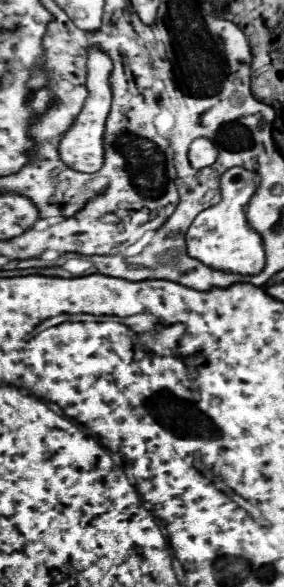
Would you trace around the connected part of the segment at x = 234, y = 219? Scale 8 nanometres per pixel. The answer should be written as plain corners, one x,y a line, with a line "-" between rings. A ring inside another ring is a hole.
230,168
220,177
220,191
222,202
202,210
192,226
186,232
186,248
188,256
204,262
210,268
224,270
224,272
238,272
238,274
258,274
264,268
264,246
258,232
254,232
244,216
246,200
250,200
252,190
258,186
256,172
246,168

